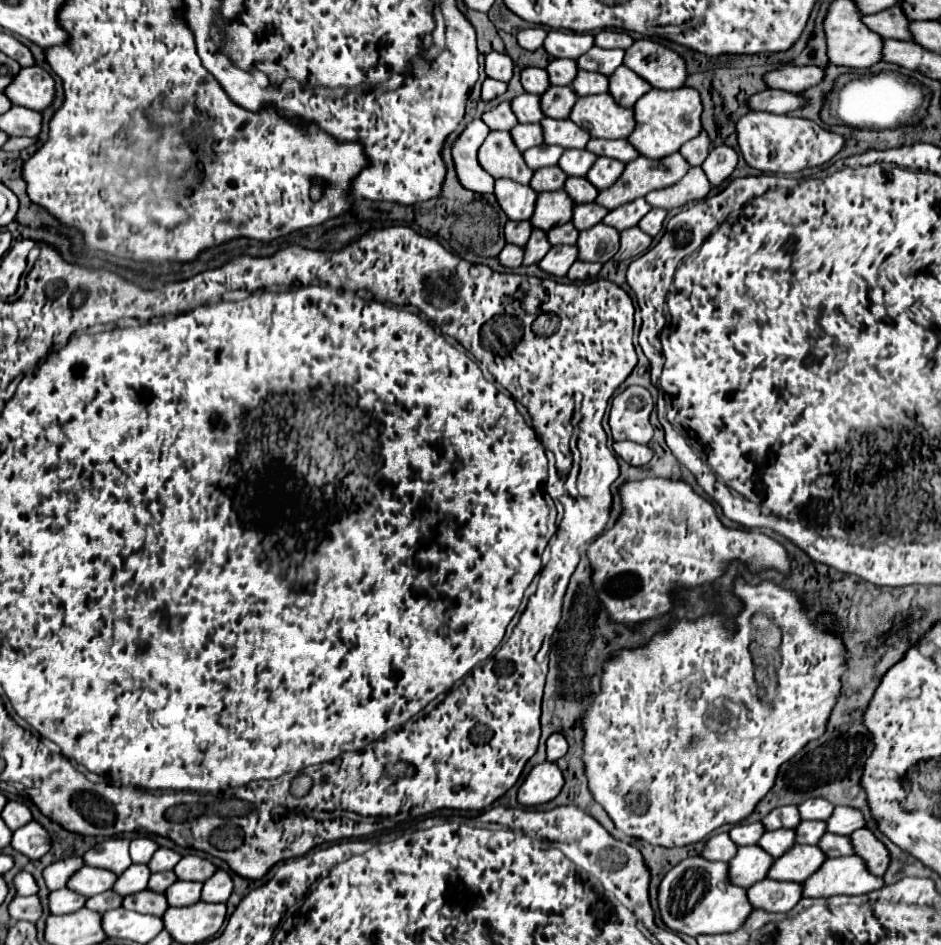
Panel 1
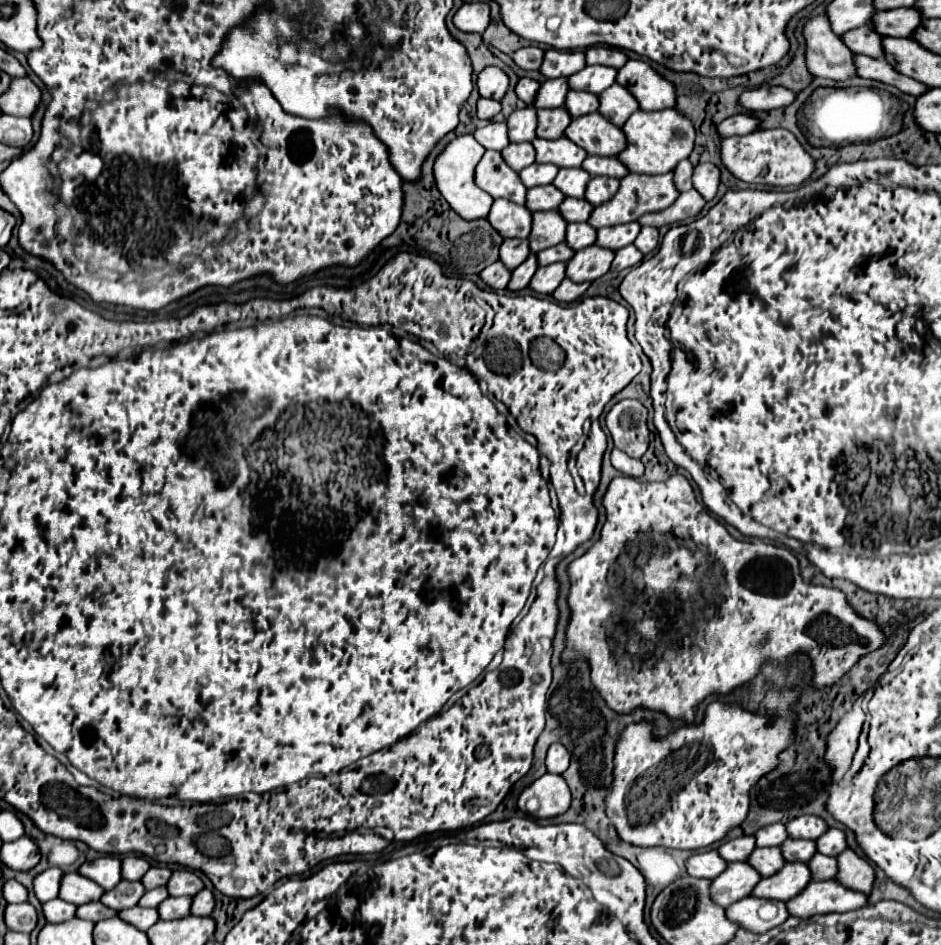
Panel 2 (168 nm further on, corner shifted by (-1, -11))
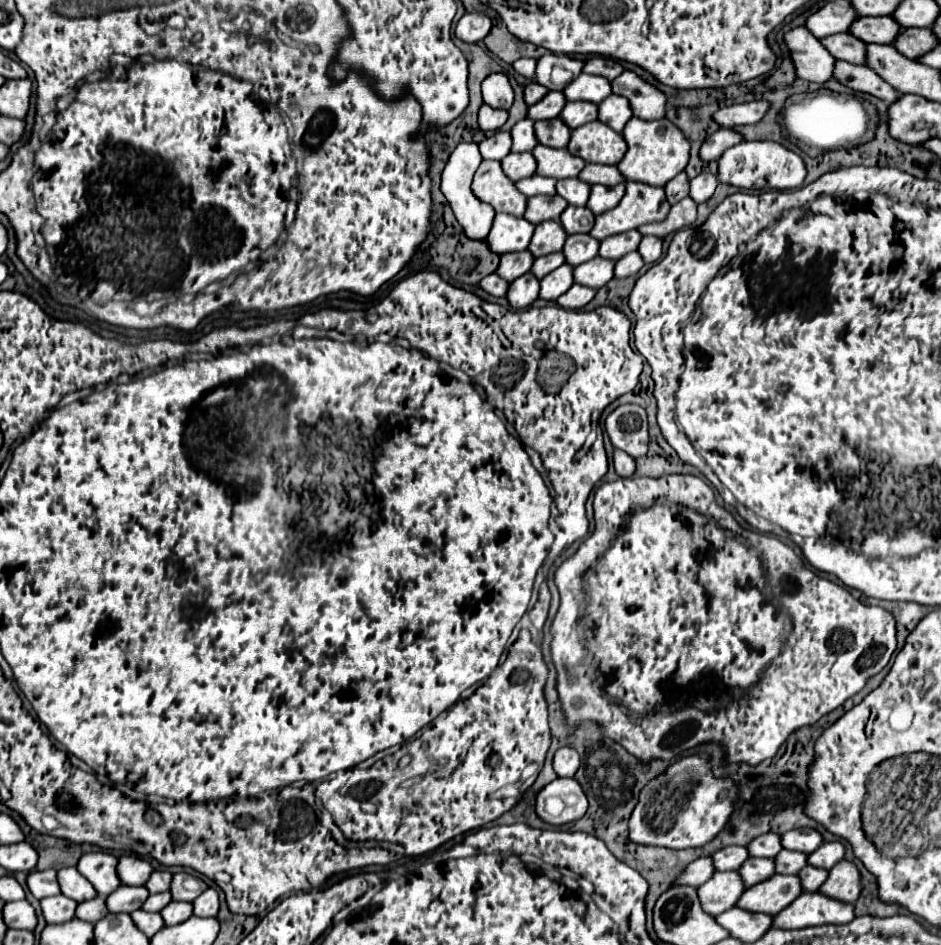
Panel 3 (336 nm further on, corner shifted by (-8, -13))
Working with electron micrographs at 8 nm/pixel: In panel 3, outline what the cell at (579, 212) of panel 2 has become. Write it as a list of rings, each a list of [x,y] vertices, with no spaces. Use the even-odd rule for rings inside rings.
[[[567,207],[561,217],[559,223],[563,225],[567,235],[575,235],[575,233],[589,233],[593,229],[595,223],[595,215],[591,211],[587,211],[587,207]]]

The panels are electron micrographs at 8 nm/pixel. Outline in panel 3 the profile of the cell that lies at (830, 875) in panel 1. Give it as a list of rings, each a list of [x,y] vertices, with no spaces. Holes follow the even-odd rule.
[[[801,893],[773,919],[773,927],[779,929],[805,929],[819,925],[845,925],[855,919],[855,911],[853,905],[835,901],[821,893]]]

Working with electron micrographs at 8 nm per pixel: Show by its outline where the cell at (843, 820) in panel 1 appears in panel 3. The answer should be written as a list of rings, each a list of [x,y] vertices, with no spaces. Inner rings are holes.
[[[823,843],[817,851],[813,851],[813,855],[809,855],[807,863],[829,871],[835,863],[839,863],[843,859],[843,855],[845,855],[845,847],[841,843]]]

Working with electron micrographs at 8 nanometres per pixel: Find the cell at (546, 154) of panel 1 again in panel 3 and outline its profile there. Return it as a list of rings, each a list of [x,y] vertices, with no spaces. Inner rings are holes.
[[[531,175],[527,179],[521,179],[515,183],[515,187],[525,195],[525,197],[533,197],[533,195],[555,195],[555,179],[547,179],[541,175]]]

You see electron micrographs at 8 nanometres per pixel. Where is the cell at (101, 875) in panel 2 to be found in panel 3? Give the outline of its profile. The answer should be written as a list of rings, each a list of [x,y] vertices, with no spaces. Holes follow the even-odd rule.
[[[107,851],[85,853],[79,859],[77,869],[91,881],[95,891],[103,897],[111,895],[111,891],[115,891],[121,885],[117,877],[117,857]]]

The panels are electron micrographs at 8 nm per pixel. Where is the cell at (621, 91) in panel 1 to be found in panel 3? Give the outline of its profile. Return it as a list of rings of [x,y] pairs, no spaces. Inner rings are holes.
[[[609,95],[597,107],[599,107],[599,121],[605,123],[605,125],[609,125],[617,133],[621,133],[623,127],[625,127],[625,123],[633,117],[627,99],[623,99],[619,95]]]

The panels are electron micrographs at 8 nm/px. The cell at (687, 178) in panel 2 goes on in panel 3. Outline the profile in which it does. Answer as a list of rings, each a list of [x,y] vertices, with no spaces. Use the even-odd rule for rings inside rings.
[[[679,173],[677,177],[673,177],[667,185],[665,185],[665,195],[667,195],[667,201],[673,205],[677,201],[681,201],[683,197],[689,195],[689,179],[685,173]]]

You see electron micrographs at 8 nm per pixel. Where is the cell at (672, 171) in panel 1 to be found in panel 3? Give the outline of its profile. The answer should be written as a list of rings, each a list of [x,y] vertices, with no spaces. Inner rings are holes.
[[[629,181],[627,191],[619,201],[619,205],[595,217],[591,237],[597,241],[603,241],[609,235],[625,233],[625,231],[637,229],[639,225],[663,221],[669,213],[669,207],[671,205],[667,203],[665,191],[661,187]]]

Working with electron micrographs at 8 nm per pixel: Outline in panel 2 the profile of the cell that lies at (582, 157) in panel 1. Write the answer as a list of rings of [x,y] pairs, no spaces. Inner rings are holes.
[[[560,169],[556,175],[554,185],[566,195],[566,197],[584,197],[586,191],[586,183],[590,181],[590,173],[580,169]]]

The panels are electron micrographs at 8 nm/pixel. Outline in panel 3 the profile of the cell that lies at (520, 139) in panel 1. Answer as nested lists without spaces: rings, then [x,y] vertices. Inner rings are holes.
[[[509,153],[509,155],[501,161],[501,165],[503,165],[505,175],[507,175],[513,183],[517,183],[519,179],[531,177],[531,175],[535,173],[535,169],[537,169],[537,163],[535,163],[535,159],[533,159],[531,153]]]

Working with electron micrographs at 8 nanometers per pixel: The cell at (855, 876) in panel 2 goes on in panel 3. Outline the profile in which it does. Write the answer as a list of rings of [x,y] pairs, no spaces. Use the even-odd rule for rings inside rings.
[[[839,861],[831,871],[827,881],[819,887],[823,895],[831,895],[831,899],[843,899],[845,903],[855,903],[861,887],[859,887],[859,871],[851,861]]]

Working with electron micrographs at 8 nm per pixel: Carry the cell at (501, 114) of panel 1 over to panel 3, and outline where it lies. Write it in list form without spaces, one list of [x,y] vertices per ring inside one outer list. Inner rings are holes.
[[[497,131],[479,143],[479,151],[483,159],[501,161],[511,151],[511,135],[507,131]]]

